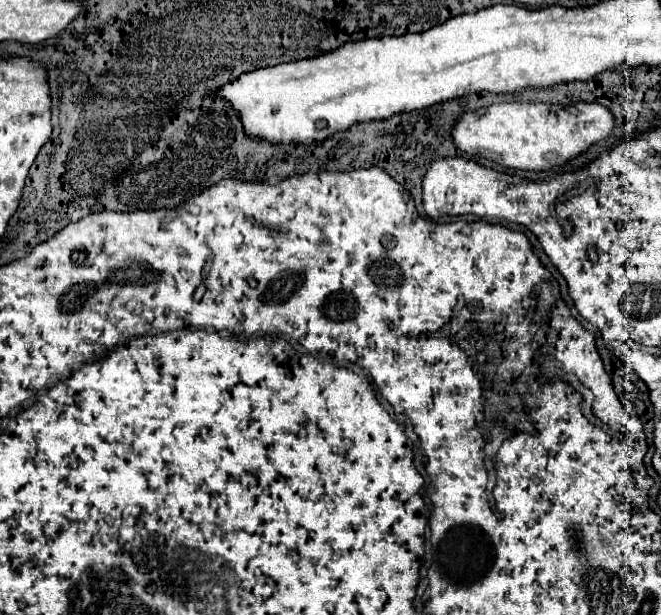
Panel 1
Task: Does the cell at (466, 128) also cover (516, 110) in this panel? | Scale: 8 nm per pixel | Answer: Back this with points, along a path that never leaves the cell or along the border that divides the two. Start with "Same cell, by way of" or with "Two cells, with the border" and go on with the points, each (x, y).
Same cell, by way of (493, 122)

